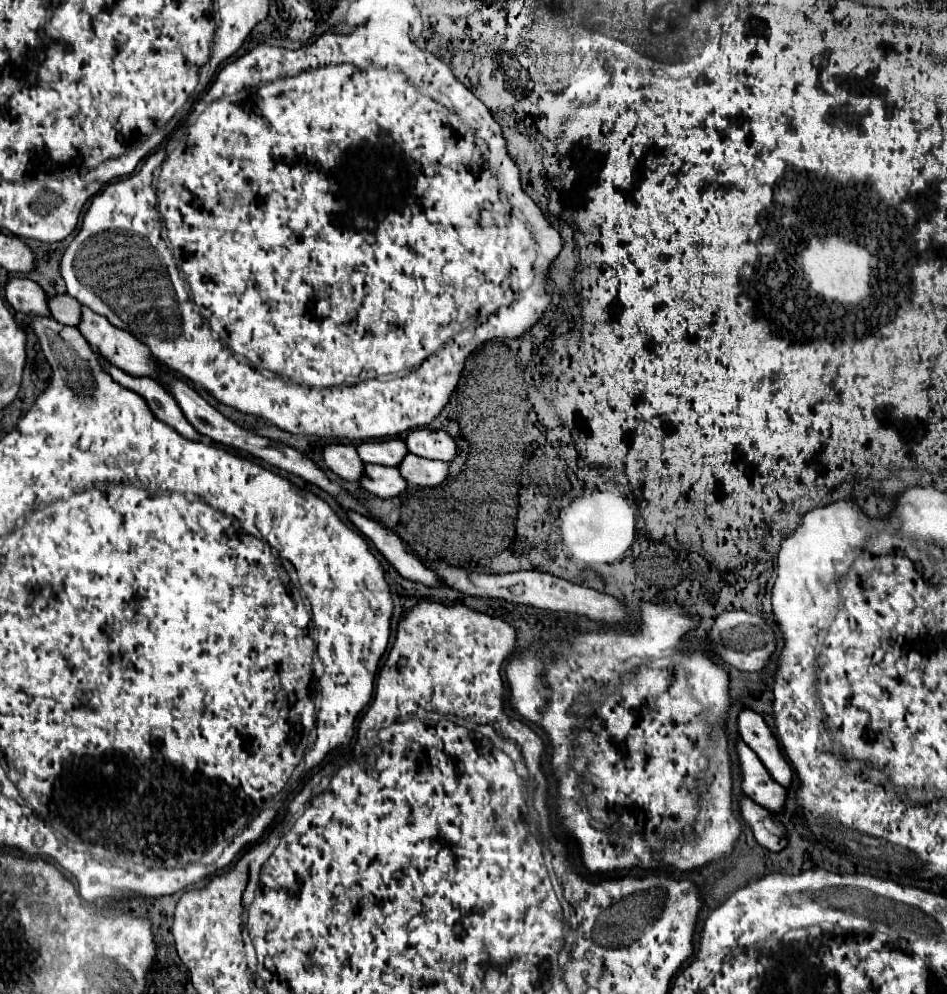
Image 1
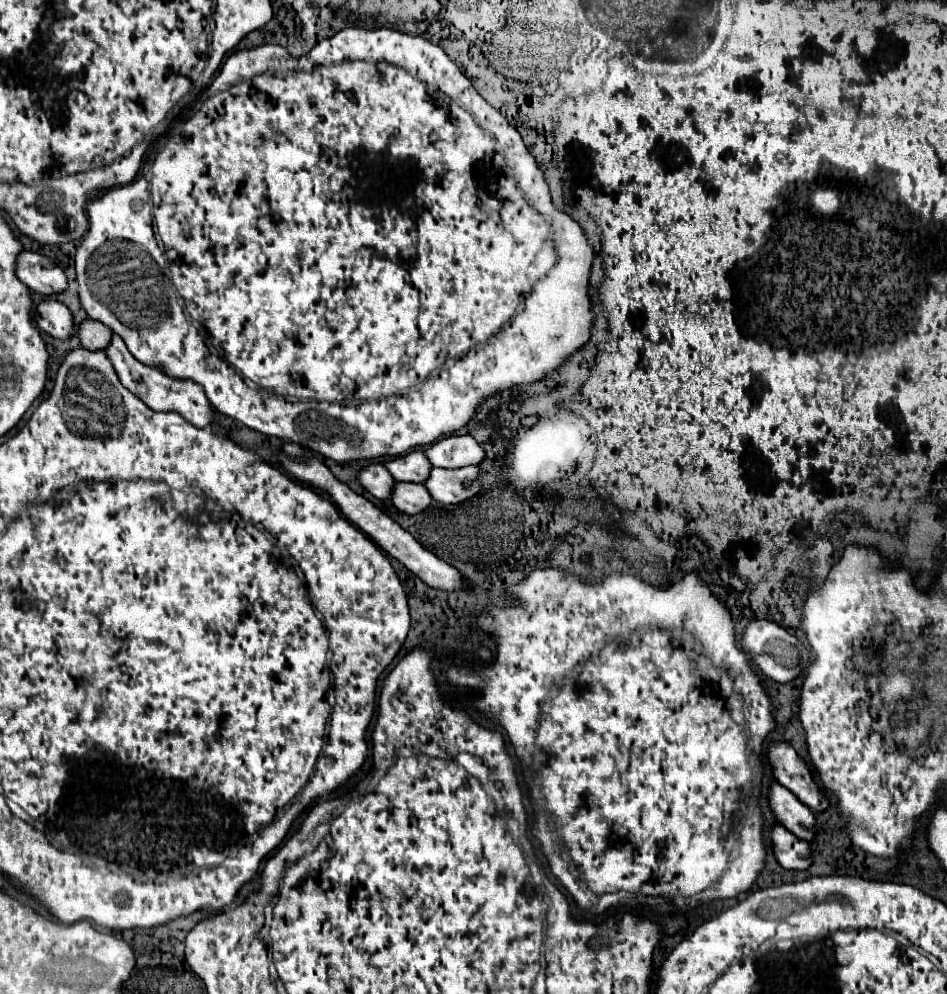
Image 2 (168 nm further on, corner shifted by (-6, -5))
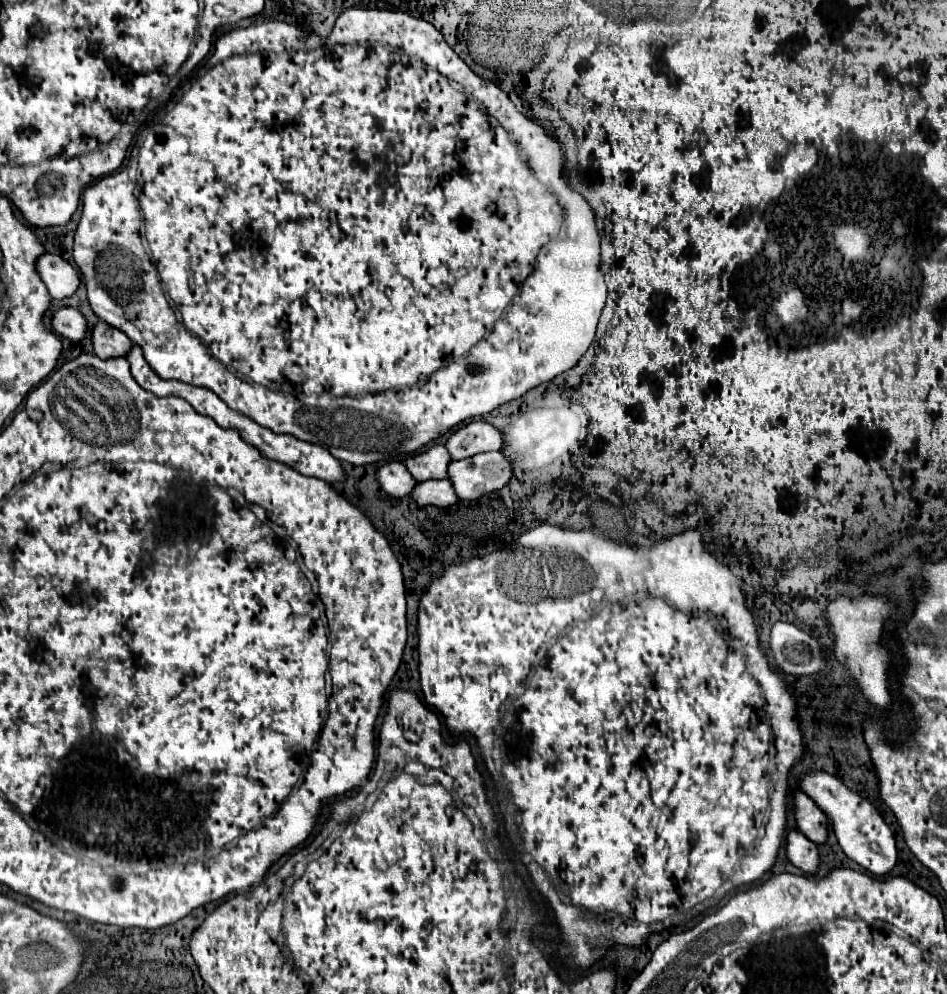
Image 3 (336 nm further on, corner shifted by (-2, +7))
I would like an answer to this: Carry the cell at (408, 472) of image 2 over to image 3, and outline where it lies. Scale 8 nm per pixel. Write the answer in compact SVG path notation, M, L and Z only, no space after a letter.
M443 444L429 446L427 450L423 450L419 454L413 454L411 458L405 460L409 472L417 480L449 478L449 474L447 474L449 462L451 462L451 456L449 456L449 452L447 452L447 448Z

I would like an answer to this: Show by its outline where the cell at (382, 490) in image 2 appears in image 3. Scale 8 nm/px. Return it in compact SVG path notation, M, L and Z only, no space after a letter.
M389 462L389 464L381 466L377 470L377 480L379 480L381 488L395 498L409 496L413 492L413 488L417 486L417 480L409 474L405 462Z

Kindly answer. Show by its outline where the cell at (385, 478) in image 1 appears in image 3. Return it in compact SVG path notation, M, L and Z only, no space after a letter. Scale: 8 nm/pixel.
M427 480L427 482L419 482L411 494L417 504L425 506L439 506L439 508L449 508L459 504L459 496L455 496L451 480Z

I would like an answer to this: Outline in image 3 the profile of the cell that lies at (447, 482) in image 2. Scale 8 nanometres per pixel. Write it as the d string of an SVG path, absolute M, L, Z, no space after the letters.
M485 452L475 454L465 460L455 460L449 464L449 480L453 482L453 488L461 500L479 500L481 496L499 492L503 486L511 480L511 462L503 452Z

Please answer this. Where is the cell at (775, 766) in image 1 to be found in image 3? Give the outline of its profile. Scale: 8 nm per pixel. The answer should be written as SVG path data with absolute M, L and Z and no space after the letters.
M817 772L817 774L807 774L801 780L801 788L807 796L815 800L815 804L829 816L833 822L833 832L839 840L839 846L859 866L869 870L875 876L883 876L893 870L897 862L897 848L895 848L895 838L877 808L865 800L863 796L855 794L849 790L839 778L827 774L827 772Z

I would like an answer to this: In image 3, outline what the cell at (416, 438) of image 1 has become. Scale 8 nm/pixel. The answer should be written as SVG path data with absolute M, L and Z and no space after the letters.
M471 422L457 432L451 434L447 440L447 450L453 460L463 460L487 450L501 450L503 448L503 434L487 424L487 422Z

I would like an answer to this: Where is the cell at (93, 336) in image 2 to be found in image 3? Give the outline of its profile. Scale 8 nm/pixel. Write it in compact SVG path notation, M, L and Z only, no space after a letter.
M97 322L93 328L93 348L101 360L125 358L129 354L129 348L133 348L133 342L117 328L105 322Z

